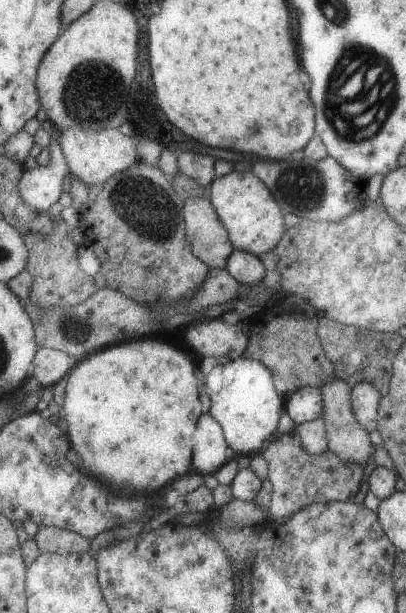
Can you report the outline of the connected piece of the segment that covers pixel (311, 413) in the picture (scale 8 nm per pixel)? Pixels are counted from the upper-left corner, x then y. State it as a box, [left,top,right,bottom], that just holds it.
[285,386,322,424]

